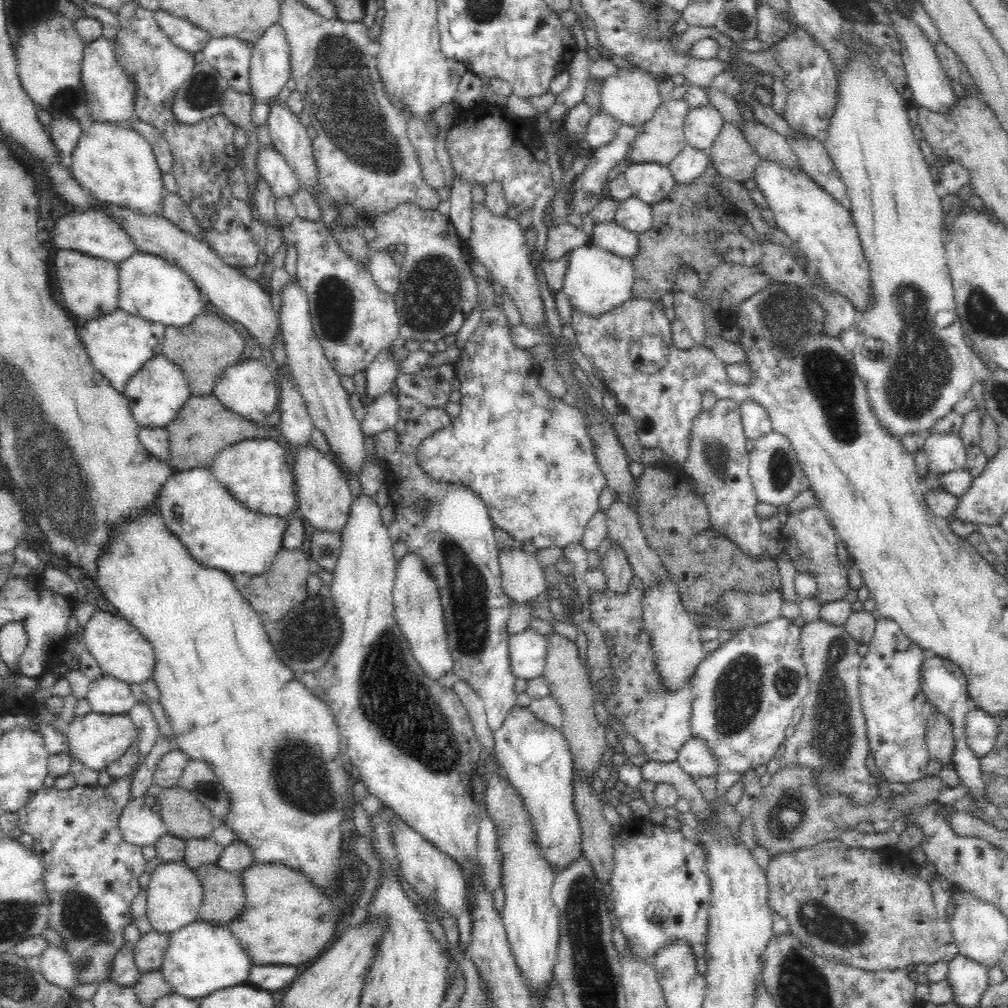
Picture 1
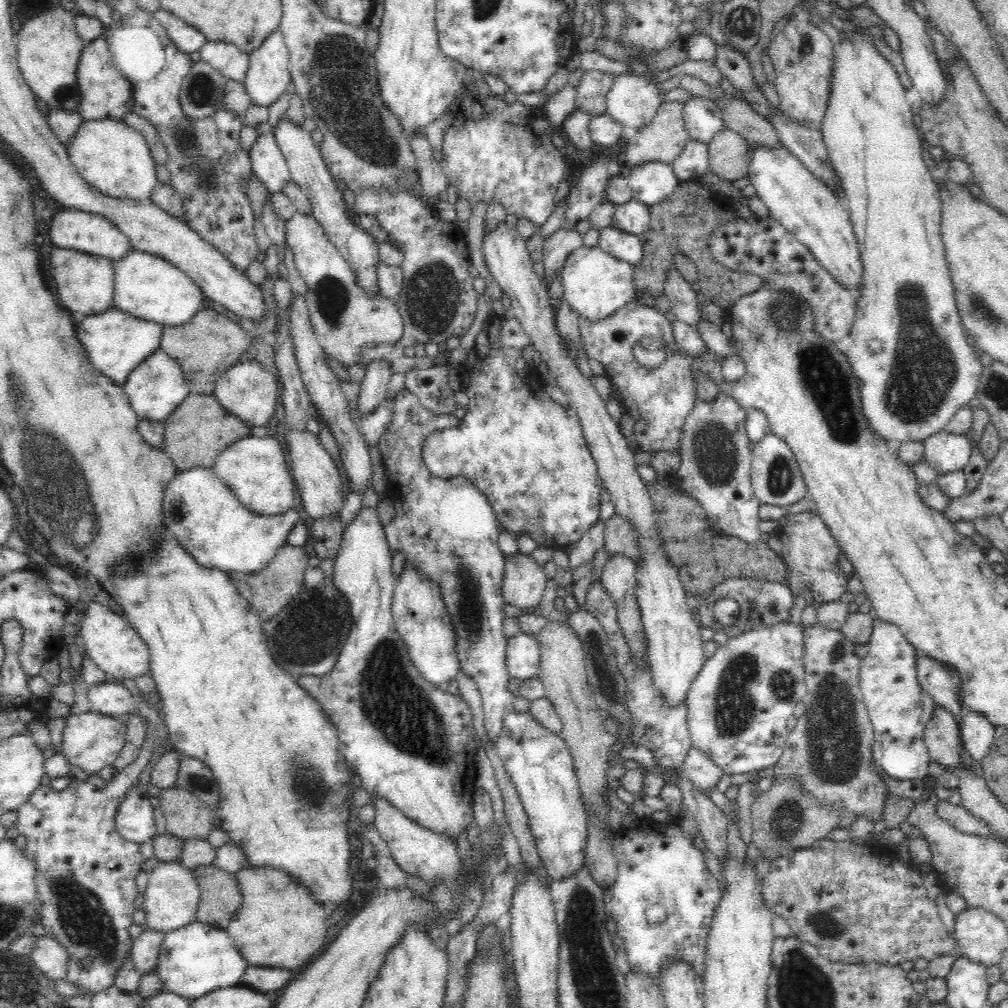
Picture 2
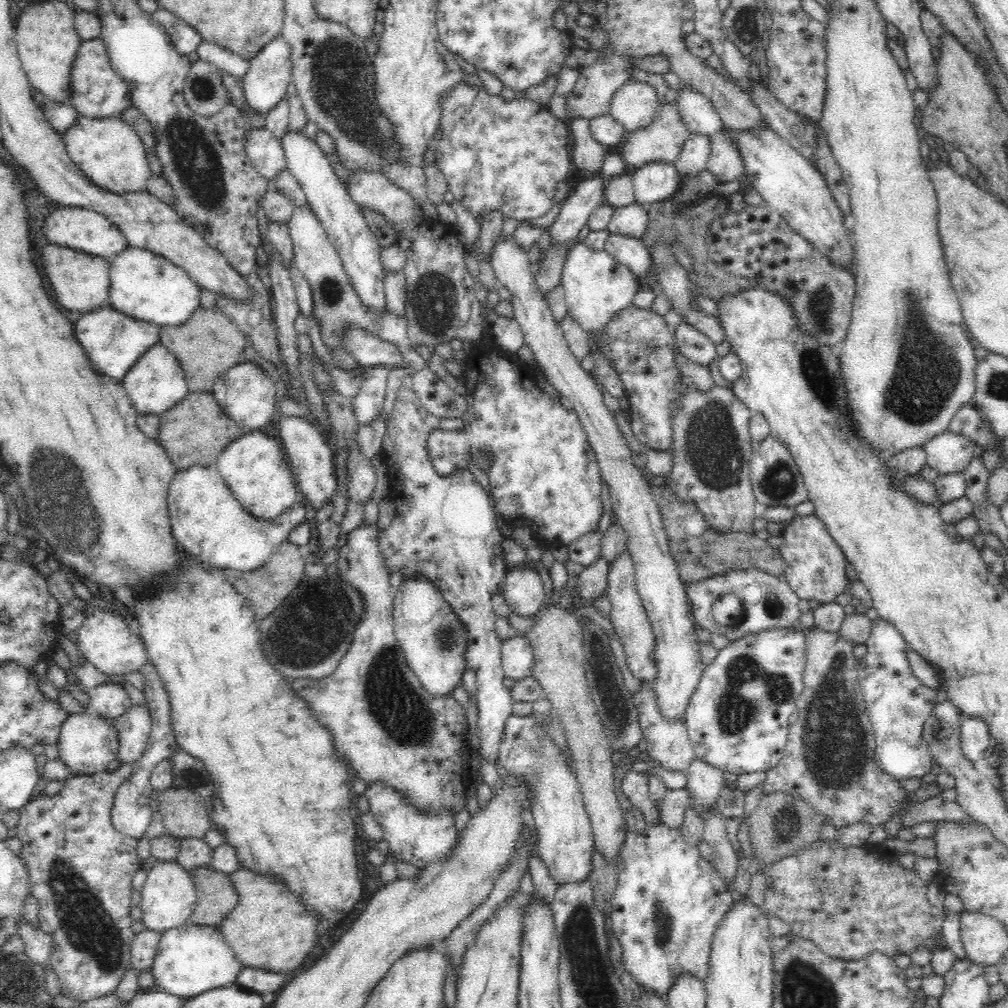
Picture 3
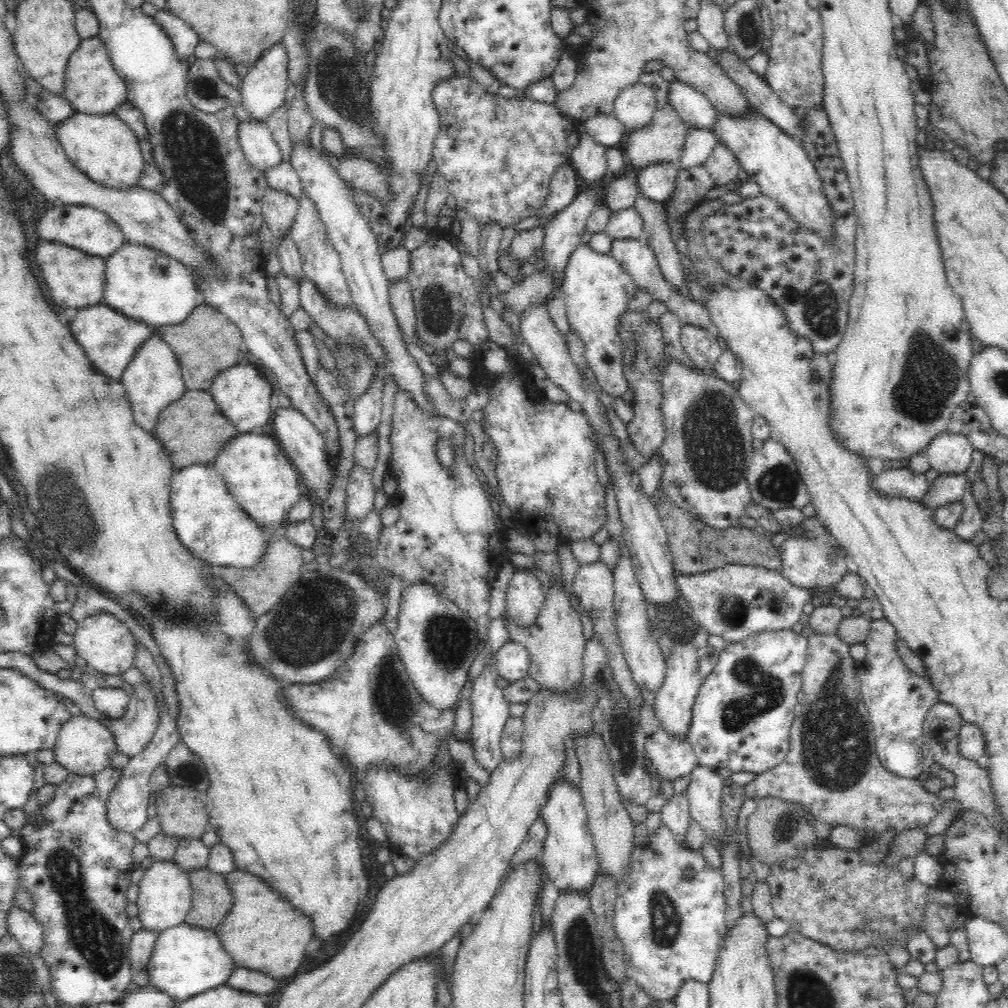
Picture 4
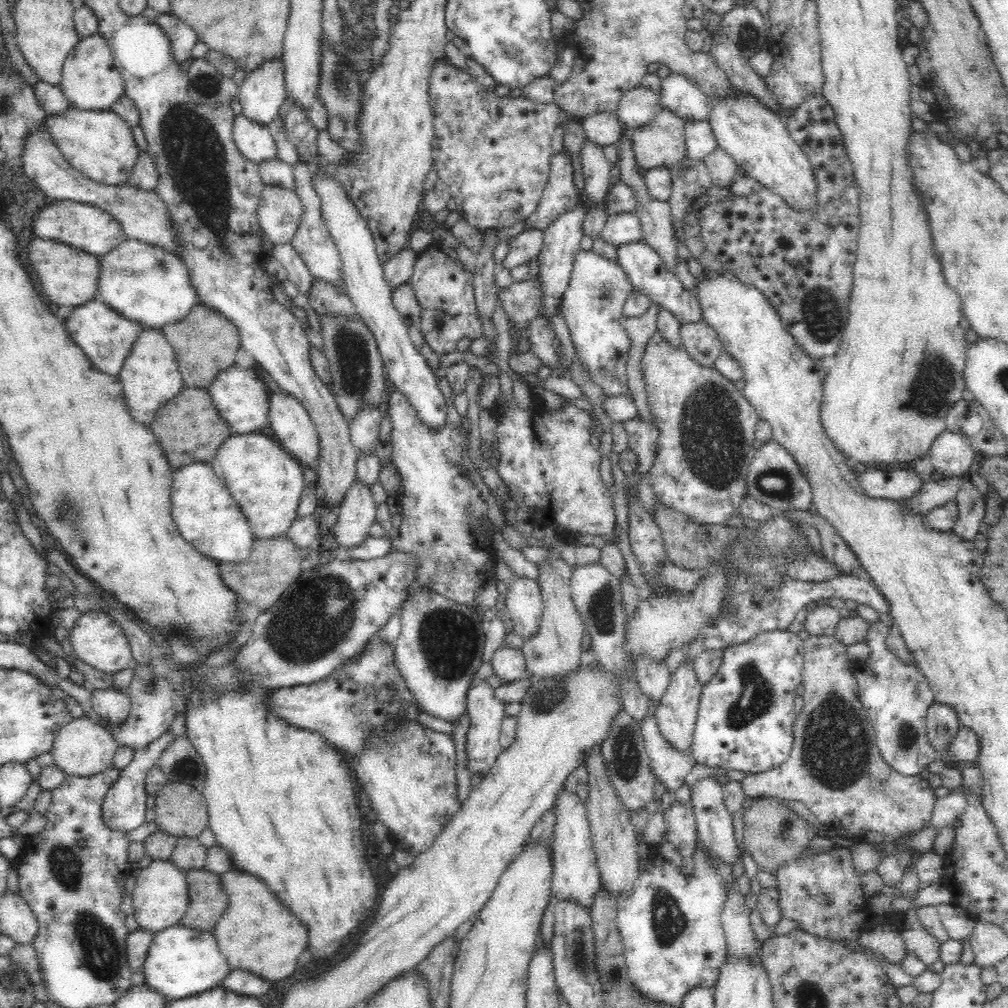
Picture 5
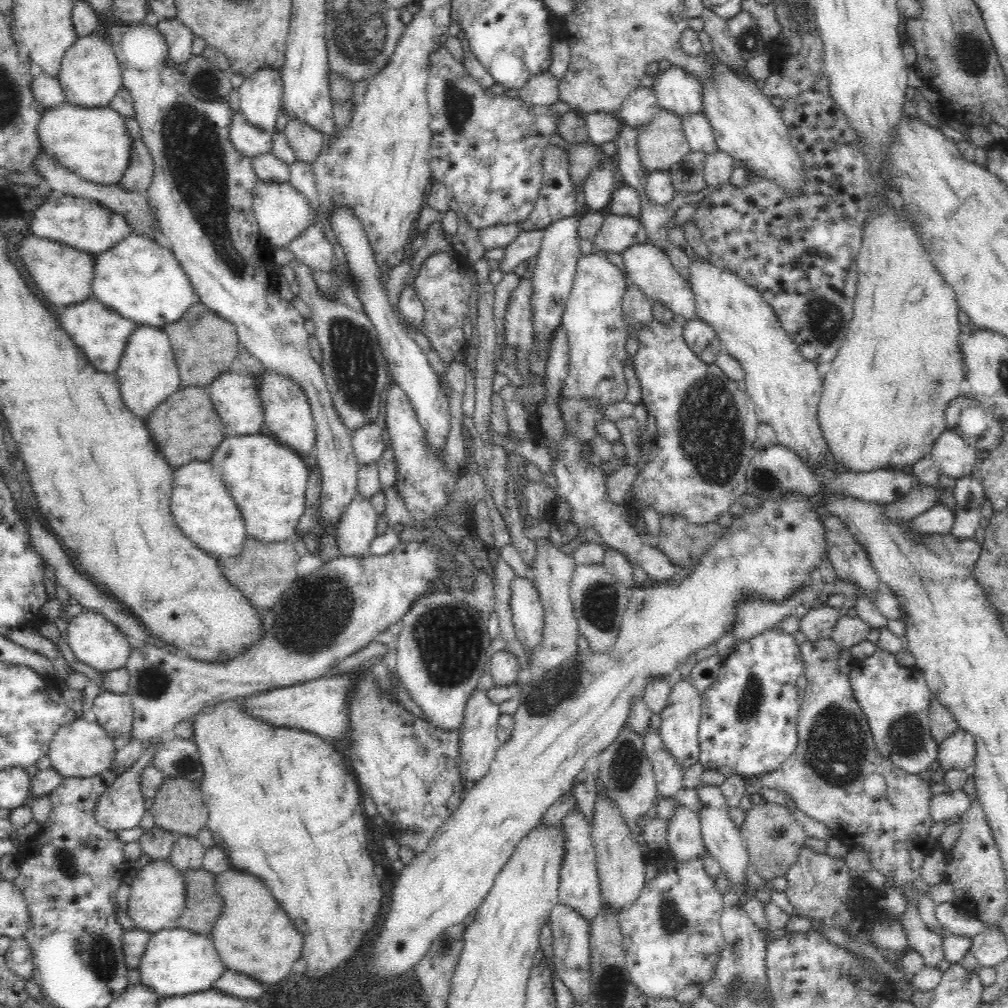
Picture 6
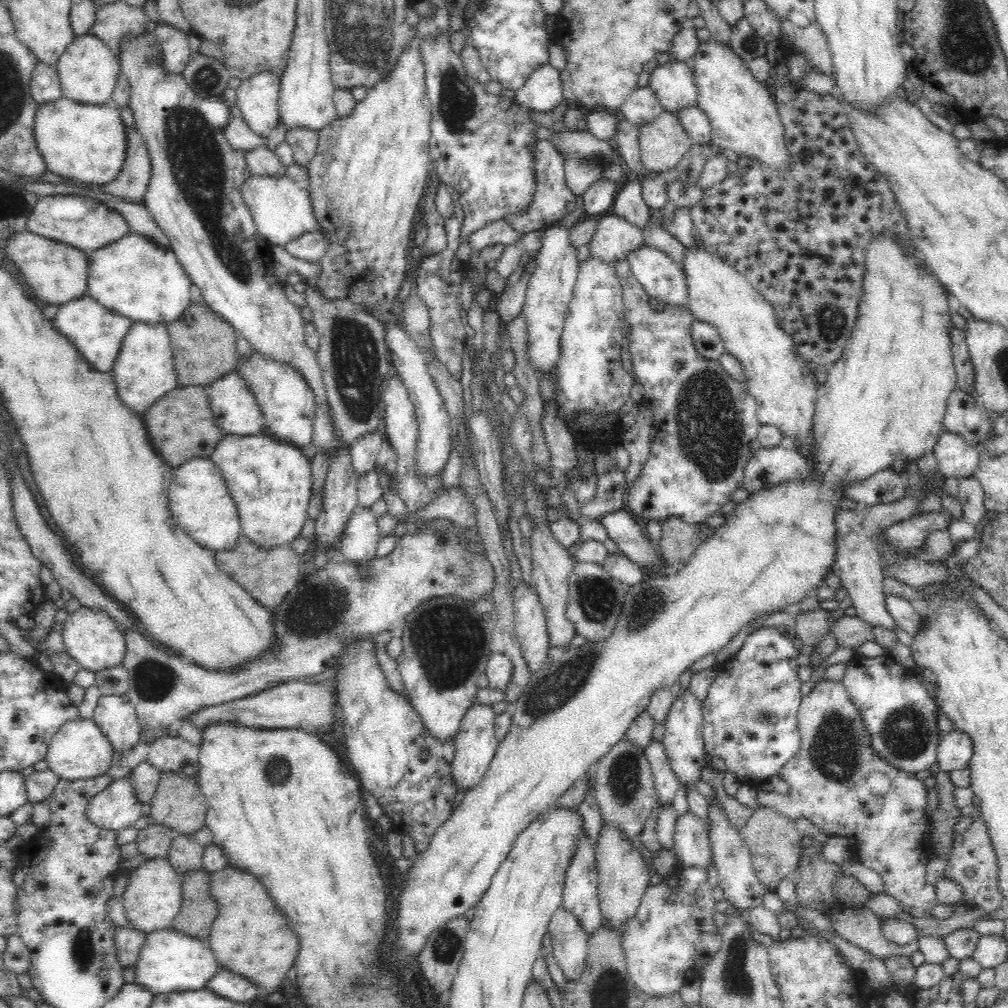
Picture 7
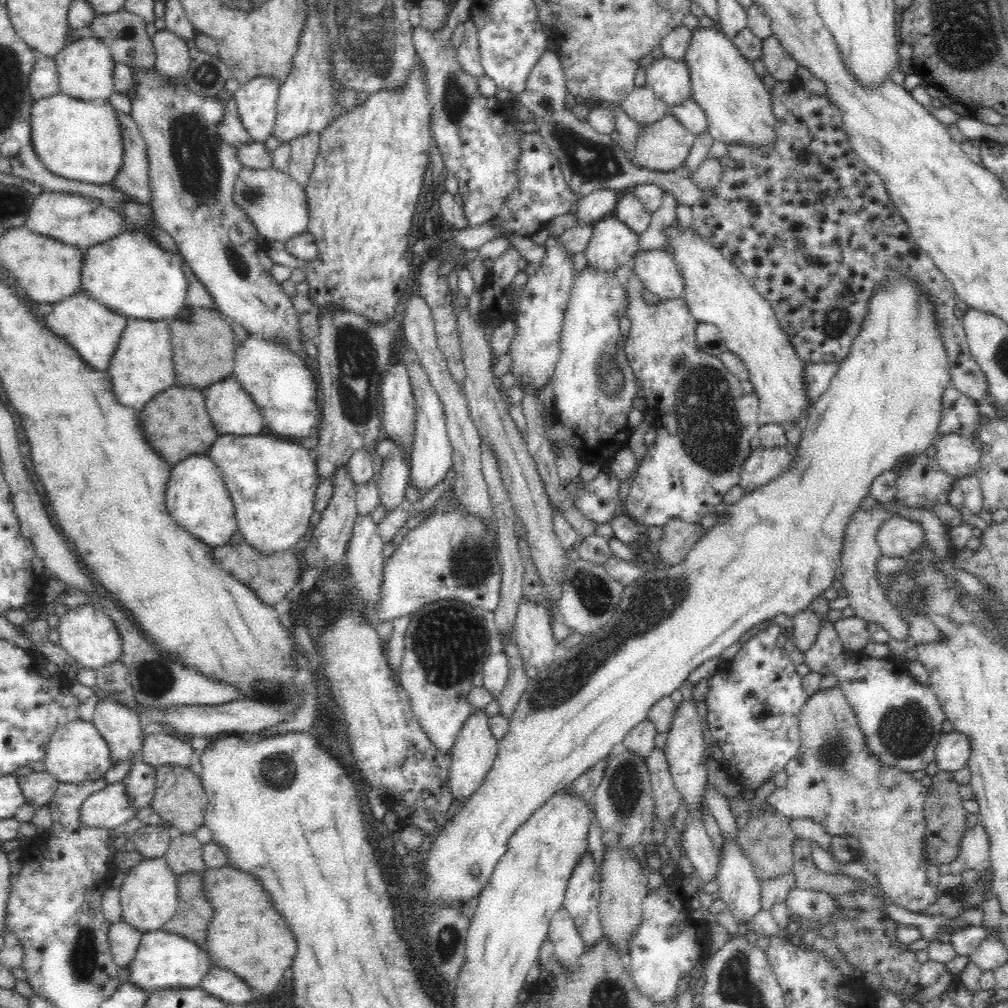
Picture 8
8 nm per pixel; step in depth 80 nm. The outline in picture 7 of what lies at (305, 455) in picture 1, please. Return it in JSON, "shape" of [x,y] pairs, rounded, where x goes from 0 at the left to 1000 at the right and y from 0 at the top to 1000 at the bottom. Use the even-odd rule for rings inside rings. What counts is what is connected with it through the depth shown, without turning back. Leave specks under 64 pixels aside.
{"shape":[[[254,348],[240,363],[240,374],[246,380],[261,409],[262,425],[266,425],[279,438],[300,443],[308,441],[311,436],[311,417],[313,411],[310,386],[302,378],[300,370],[288,362],[270,358]]]}

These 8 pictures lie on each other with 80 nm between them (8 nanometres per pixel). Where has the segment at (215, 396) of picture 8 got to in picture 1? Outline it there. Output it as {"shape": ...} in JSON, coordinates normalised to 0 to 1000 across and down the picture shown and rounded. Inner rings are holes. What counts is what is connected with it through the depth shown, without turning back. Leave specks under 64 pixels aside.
{"shape":[[[256,356],[237,358],[226,363],[214,378],[211,389],[224,405],[246,417],[256,417],[256,420],[266,419],[272,415],[278,392],[275,375]]]}

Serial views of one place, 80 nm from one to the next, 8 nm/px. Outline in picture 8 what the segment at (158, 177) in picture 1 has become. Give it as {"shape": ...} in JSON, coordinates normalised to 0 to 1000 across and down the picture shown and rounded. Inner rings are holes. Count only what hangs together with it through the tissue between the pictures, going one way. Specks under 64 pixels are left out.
{"shape":[[[65,93],[39,97],[32,104],[32,143],[52,172],[67,179],[105,184],[117,173],[123,146],[119,120],[108,100],[81,100]]]}

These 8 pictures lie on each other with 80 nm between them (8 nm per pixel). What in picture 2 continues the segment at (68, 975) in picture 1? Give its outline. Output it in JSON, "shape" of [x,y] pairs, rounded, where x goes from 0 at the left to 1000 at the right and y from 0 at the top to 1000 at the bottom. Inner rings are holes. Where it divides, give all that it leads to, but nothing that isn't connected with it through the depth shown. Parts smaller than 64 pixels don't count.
{"shape":[[[39,929],[29,948],[46,970],[52,973],[64,972],[67,947],[54,930]]]}

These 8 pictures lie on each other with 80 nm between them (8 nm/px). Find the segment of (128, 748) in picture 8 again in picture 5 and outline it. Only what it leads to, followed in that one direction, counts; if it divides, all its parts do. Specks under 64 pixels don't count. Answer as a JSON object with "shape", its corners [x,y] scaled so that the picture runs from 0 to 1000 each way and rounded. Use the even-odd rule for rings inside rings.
{"shape":[[[107,682],[93,684],[88,690],[91,702],[103,714],[111,718],[119,718],[127,712],[129,693],[126,686],[115,682]]]}

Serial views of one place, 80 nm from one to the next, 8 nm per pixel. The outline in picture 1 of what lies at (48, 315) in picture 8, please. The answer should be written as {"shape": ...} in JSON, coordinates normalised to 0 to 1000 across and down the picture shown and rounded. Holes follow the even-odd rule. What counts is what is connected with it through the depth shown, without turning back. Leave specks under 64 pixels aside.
{"shape":[[[118,306],[105,313],[83,319],[83,323],[76,327],[91,363],[109,378],[111,385],[121,390],[131,373],[151,354],[160,350],[164,325],[164,322],[145,318]]]}

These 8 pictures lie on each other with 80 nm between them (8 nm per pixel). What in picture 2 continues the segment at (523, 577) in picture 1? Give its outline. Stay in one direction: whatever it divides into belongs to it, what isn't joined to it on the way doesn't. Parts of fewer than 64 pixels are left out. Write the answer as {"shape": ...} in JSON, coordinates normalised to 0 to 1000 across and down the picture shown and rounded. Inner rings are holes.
{"shape":[[[515,546],[512,550],[500,551],[500,575],[499,591],[503,600],[509,600],[520,606],[533,603],[539,593],[543,572],[538,562],[534,561],[525,551],[518,550]]]}

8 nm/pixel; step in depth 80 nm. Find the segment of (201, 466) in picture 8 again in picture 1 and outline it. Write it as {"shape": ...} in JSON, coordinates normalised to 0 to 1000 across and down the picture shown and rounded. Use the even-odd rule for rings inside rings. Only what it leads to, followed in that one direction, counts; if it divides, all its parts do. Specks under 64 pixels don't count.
{"shape":[[[207,464],[173,468],[158,487],[157,503],[167,526],[179,535],[188,550],[194,554],[198,561],[208,565],[217,564],[228,571],[235,568],[262,569],[272,559],[276,547],[280,545],[280,534],[286,513],[263,511],[244,504],[226,488],[224,483],[216,480]]]}

